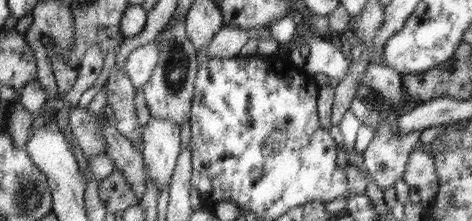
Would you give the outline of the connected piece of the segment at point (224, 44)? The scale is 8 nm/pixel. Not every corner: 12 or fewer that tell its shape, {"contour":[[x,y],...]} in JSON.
{"contour":[[224,25],[204,53],[236,58],[250,30]]}

